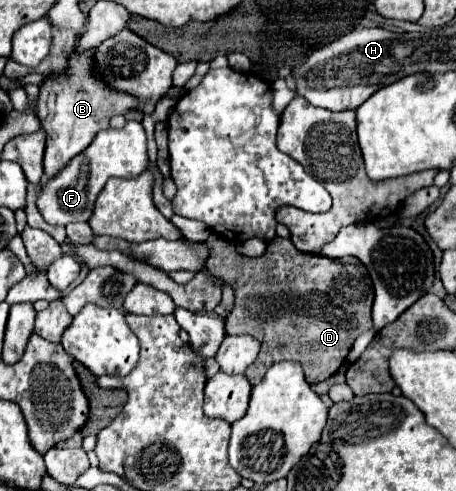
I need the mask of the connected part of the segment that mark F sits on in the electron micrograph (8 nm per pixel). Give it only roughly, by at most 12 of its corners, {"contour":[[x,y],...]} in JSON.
{"contour":[[140,123],[98,131],[54,179],[40,183],[50,225],[88,221],[110,177],[146,167]]}

